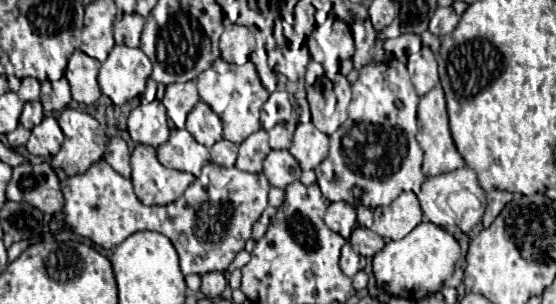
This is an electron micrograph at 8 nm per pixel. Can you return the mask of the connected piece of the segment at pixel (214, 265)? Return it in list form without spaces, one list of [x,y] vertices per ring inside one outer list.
[[[105,160],[93,164],[85,174],[71,176],[63,186],[65,224],[109,250],[139,230],[155,230],[175,246],[183,274],[225,272],[245,242],[251,238],[251,228],[267,208],[269,182],[263,174],[241,172],[235,166],[223,168],[213,162],[203,166],[203,172],[183,192],[181,198],[167,206],[145,206],[133,192],[131,180],[117,174]]]

